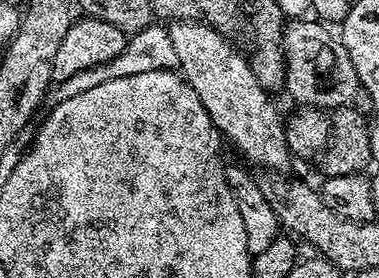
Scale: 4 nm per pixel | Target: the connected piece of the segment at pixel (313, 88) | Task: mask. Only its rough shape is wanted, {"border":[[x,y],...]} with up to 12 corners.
{"border":[[317,19],[282,31],[284,92],[334,111],[360,92],[340,38]]}

